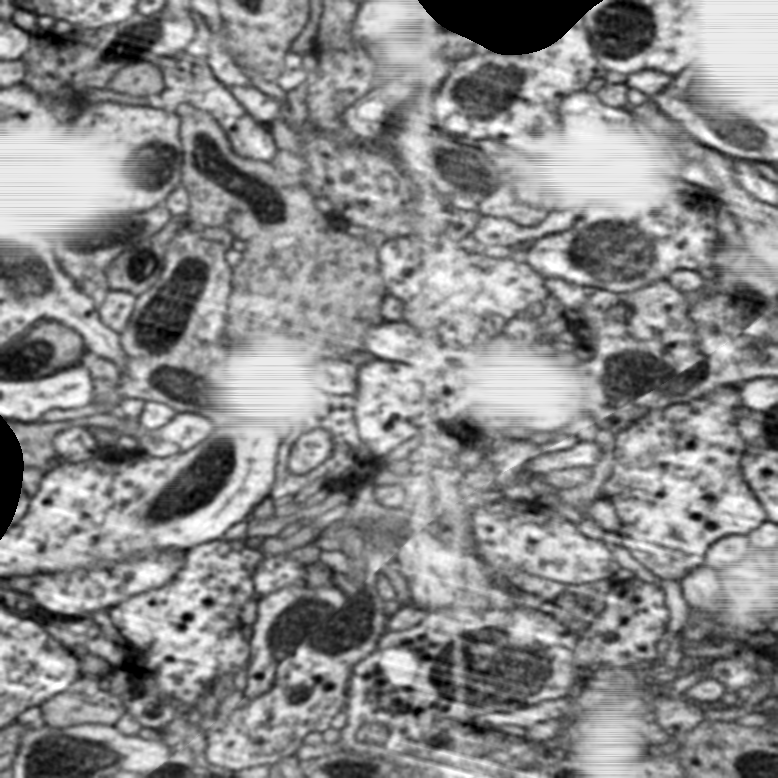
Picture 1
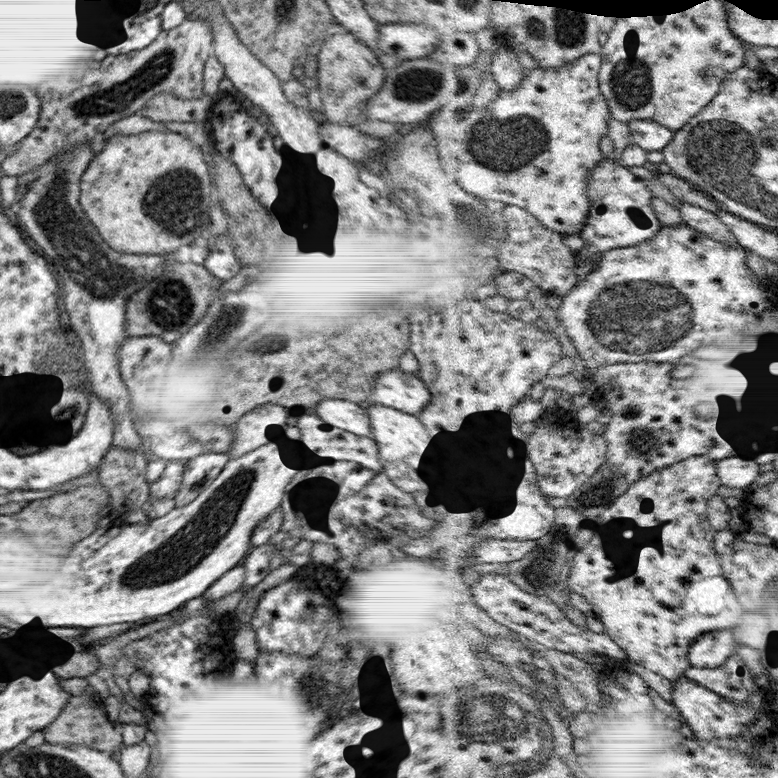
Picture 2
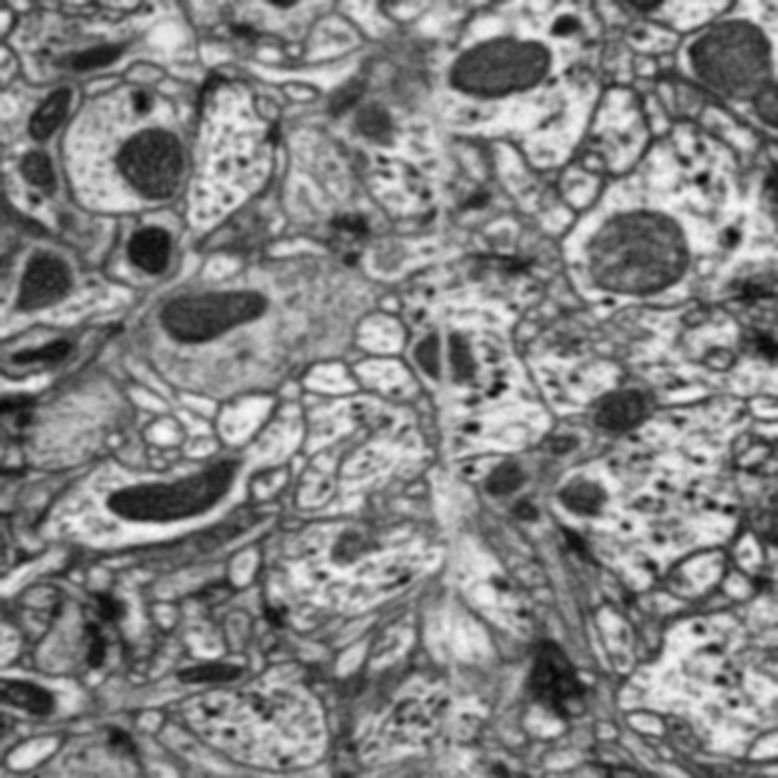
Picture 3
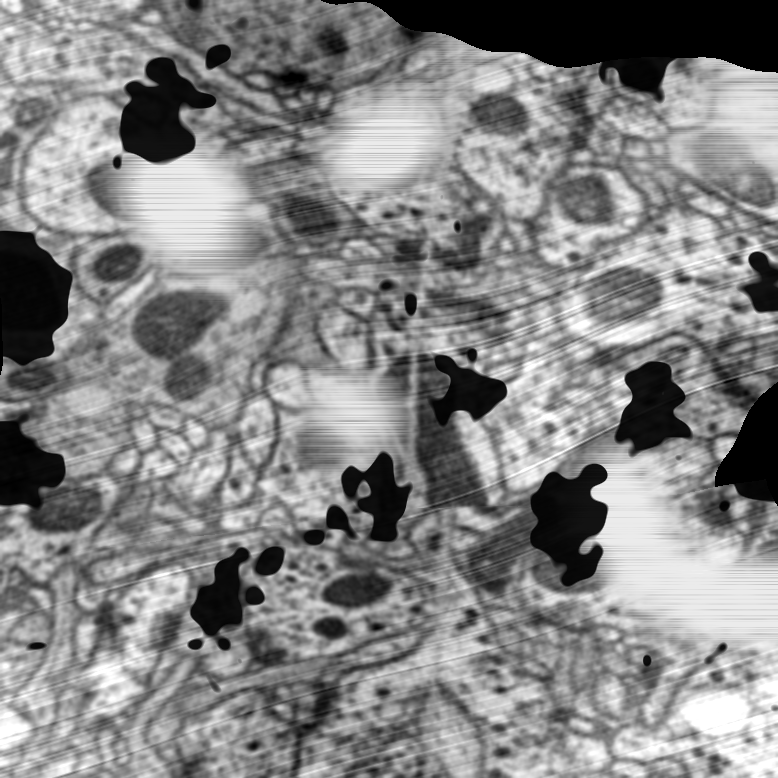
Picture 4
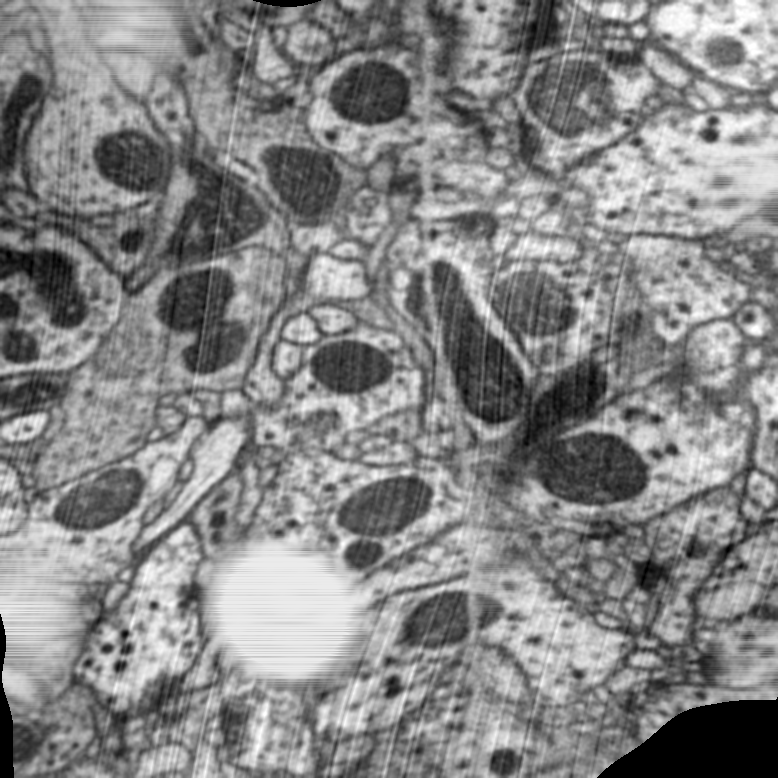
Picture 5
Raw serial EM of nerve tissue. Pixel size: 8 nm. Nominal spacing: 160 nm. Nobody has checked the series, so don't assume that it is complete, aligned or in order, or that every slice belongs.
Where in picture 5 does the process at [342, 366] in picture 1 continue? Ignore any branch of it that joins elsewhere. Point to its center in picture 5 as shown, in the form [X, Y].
[301, 329]

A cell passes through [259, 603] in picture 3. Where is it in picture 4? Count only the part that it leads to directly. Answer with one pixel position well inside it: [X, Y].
[155, 776]

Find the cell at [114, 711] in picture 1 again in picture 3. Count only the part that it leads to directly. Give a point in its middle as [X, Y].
[64, 652]

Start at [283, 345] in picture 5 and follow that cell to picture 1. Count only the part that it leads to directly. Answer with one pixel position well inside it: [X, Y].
[119, 507]

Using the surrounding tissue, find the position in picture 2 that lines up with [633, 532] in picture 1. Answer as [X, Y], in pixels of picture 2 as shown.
[620, 617]

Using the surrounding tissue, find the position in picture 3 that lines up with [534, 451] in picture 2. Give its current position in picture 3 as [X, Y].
[535, 374]

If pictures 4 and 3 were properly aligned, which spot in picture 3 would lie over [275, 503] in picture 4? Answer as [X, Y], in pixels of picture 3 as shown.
[307, 470]

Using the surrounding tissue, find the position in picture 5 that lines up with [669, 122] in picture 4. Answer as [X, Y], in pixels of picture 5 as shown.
[649, 0]

